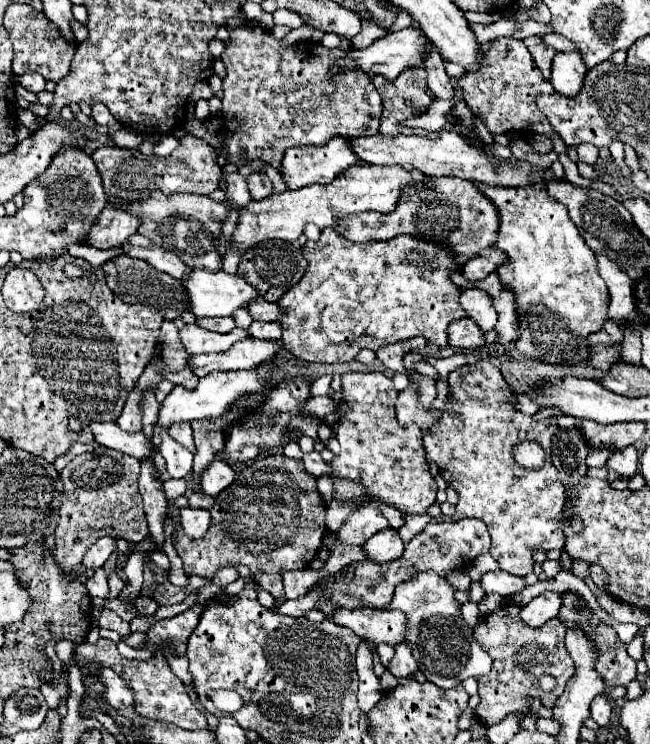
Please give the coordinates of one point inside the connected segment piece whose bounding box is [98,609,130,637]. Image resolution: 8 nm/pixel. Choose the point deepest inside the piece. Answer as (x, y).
(108, 619)

